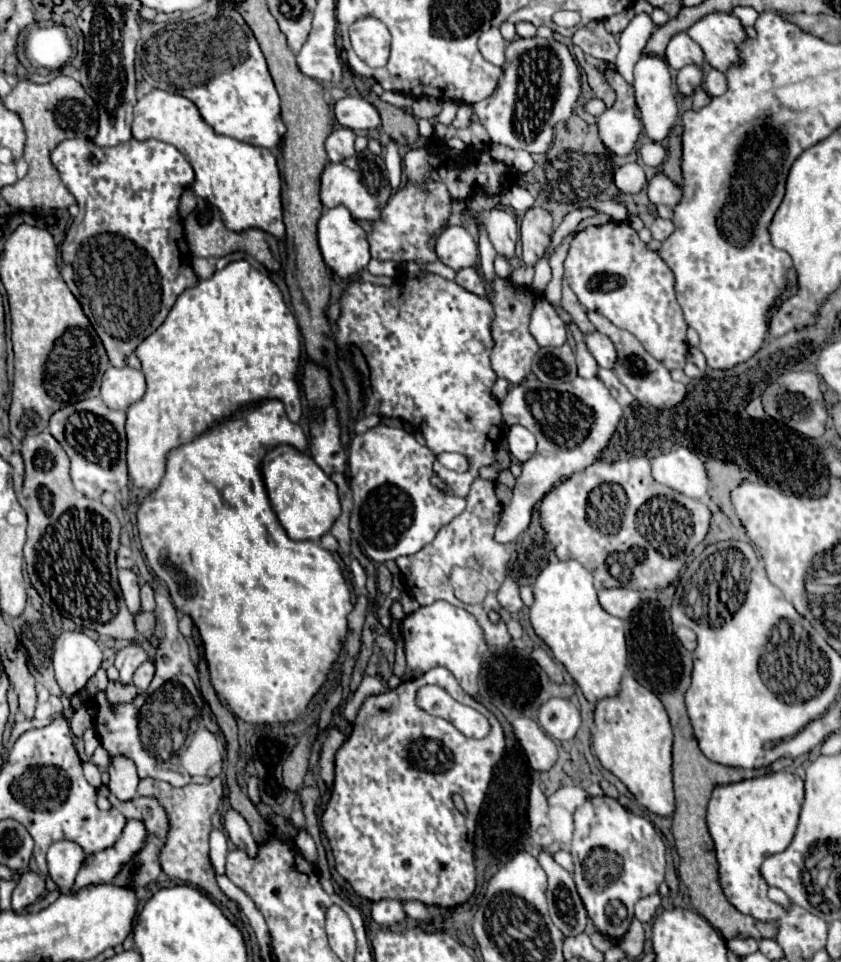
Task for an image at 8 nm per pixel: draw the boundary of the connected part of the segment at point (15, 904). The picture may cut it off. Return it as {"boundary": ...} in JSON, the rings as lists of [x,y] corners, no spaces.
{"boundary":[[[24,872],[12,892],[12,910],[22,912],[26,906],[38,900],[42,890],[44,890],[44,880],[34,872]]]}

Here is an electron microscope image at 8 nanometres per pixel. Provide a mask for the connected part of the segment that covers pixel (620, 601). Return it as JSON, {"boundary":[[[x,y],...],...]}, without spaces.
{"boundary":[[[604,588],[598,592],[598,602],[608,614],[626,620],[640,604],[640,594],[632,588]]]}

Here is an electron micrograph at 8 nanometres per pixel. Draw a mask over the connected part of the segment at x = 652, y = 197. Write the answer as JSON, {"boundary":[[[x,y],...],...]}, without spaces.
{"boundary":[[[656,174],[650,182],[648,182],[648,200],[654,206],[676,206],[680,200],[682,192],[678,186],[674,186],[664,174]]]}

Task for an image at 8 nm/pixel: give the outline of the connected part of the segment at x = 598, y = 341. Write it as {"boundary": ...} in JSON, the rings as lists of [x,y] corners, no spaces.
{"boundary":[[[594,332],[594,334],[588,334],[584,338],[584,342],[586,342],[590,354],[594,356],[594,360],[598,362],[598,366],[608,368],[608,370],[614,368],[618,354],[616,354],[616,348],[614,348],[614,344],[608,336],[604,336],[600,332]]]}

